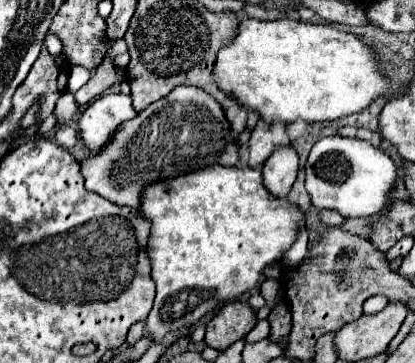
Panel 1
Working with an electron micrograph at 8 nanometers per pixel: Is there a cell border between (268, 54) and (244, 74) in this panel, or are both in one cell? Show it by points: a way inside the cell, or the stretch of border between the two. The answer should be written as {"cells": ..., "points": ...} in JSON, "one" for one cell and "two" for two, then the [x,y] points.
{"cells":"one","points":[[251,75]]}

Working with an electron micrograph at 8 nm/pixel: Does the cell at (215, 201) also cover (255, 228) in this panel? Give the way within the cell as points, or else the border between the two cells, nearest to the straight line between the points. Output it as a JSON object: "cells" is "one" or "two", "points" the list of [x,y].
{"cells":"one","points":[[235,219]]}

